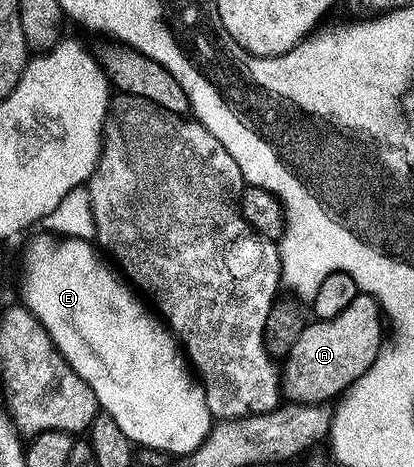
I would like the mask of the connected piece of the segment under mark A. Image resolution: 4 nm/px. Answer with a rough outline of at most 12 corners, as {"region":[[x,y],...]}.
{"region":[[358,292],[306,324],[283,359],[293,404],[345,393],[383,345],[380,302]]}

